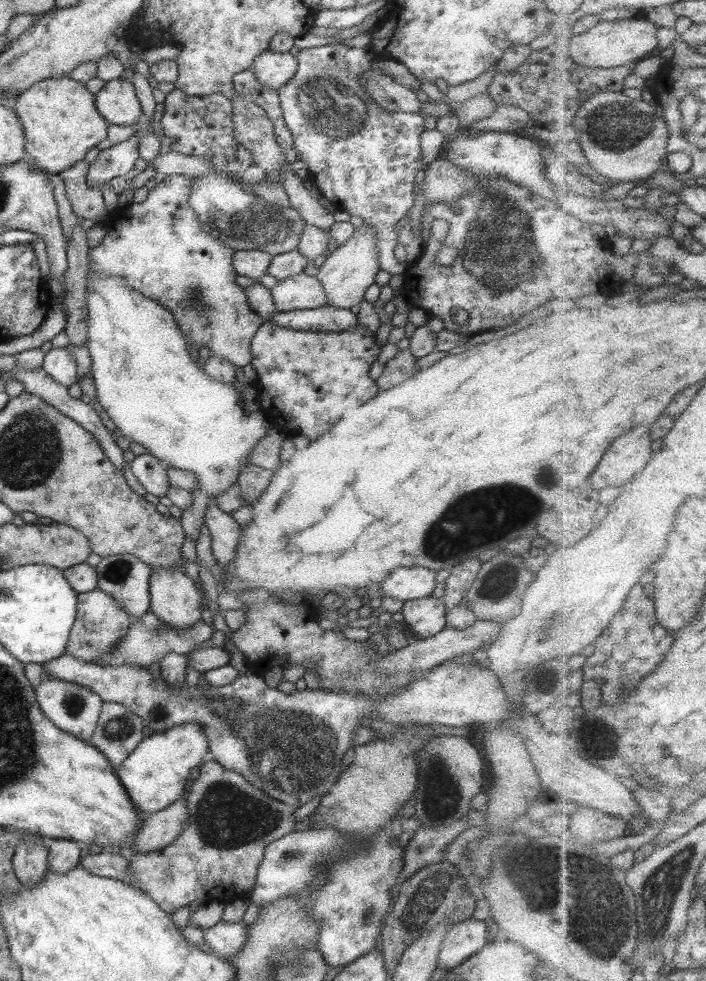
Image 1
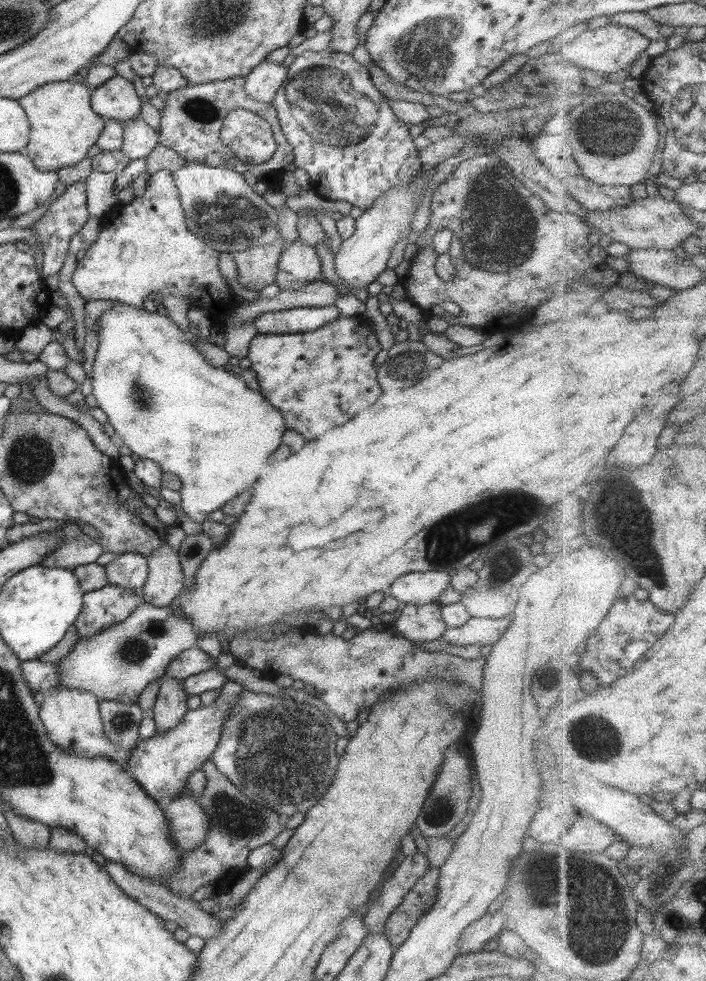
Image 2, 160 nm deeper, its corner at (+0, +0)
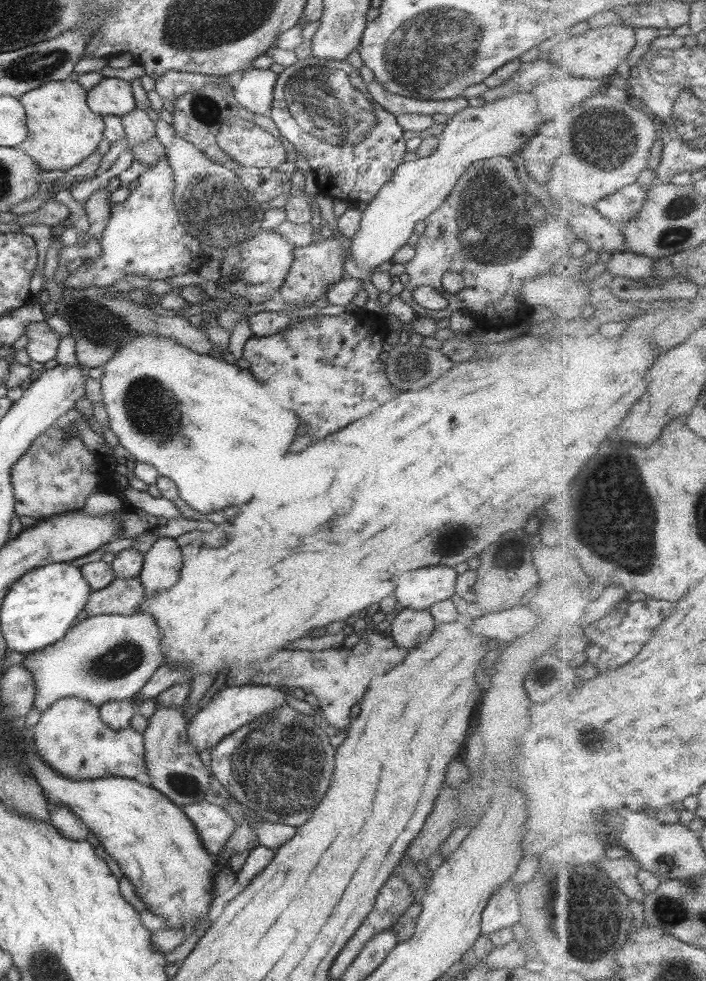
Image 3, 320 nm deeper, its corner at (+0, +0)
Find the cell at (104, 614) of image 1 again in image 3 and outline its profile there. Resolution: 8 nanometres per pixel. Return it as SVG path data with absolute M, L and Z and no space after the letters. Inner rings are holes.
M114 578L106 587L91 590L84 606L86 616L132 615L147 596L137 578Z

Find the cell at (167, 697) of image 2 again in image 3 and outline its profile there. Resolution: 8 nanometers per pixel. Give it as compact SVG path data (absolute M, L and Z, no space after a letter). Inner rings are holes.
M157 706L142 732L144 765L150 777L150 788L157 790L179 808L204 801L210 775L207 766L199 760L194 746L188 743L186 725L183 712L179 707L158 708Z

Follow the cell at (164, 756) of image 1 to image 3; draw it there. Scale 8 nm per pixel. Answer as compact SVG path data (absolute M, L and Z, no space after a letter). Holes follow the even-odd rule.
M243 685L243 686L225 686L209 701L207 706L197 711L197 714L186 725L186 733L188 743L194 746L195 752L201 752L203 749L211 750L217 741L220 741L224 736L235 732L244 724L255 720L262 714L268 714L285 705L285 696L270 685Z

